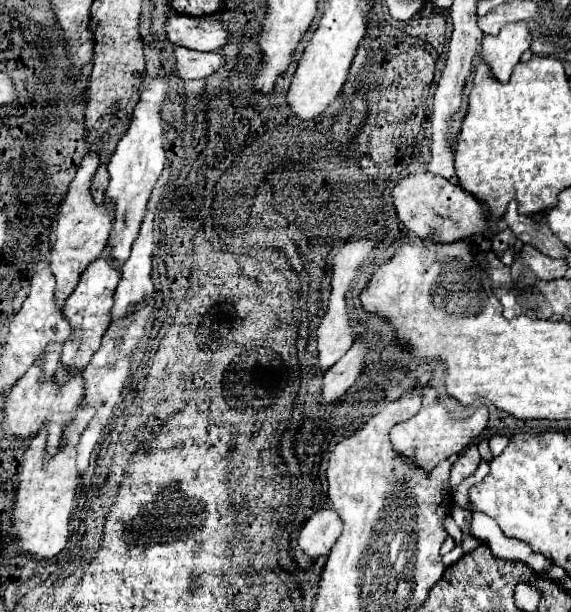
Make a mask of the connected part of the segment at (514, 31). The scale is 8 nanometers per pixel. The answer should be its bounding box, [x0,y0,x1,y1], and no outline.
[481,20,531,82]

